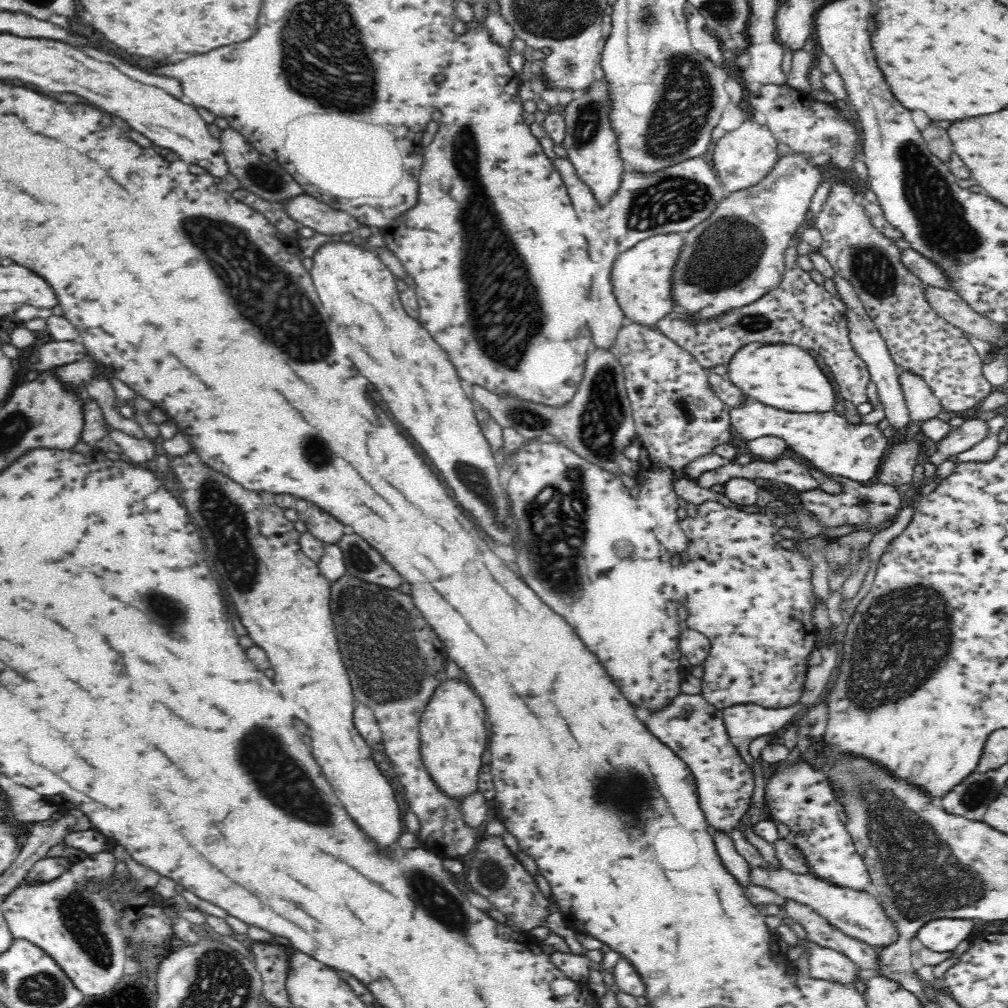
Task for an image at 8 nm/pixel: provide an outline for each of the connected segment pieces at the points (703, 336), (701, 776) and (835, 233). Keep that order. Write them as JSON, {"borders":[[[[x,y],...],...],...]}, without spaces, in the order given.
{"borders":[[[[758,300],[706,319],[684,309],[676,309],[659,320],[656,326],[685,348],[705,370],[711,370],[714,366],[728,366],[734,355],[746,345],[746,340],[754,340],[754,343],[758,343],[758,340],[778,340],[778,332],[782,332],[782,336],[786,336],[786,344],[790,344],[790,320],[758,320]]],[[[681,692],[665,705],[650,709],[646,724],[650,733],[682,757],[690,767],[709,834],[712,837],[723,835],[730,838],[738,822],[742,822],[742,818],[750,812],[750,802],[753,795],[757,794],[758,787],[752,768],[730,743],[723,712],[708,704],[700,694]]],[[[844,181],[832,184],[822,210],[813,221],[813,227],[822,235],[822,244],[817,252],[824,255],[835,274],[853,288],[856,297],[862,302],[863,308],[867,310],[870,319],[875,322],[879,333],[884,337],[892,360],[900,369],[920,374],[944,410],[962,412],[988,398],[993,388],[983,376],[983,364],[980,362],[978,352],[972,346],[972,341],[964,336],[961,328],[939,317],[931,308],[926,297],[926,288],[929,285],[902,263],[903,250],[896,246],[895,240],[882,235],[882,232],[872,225],[864,201],[856,195],[852,186]]]]}

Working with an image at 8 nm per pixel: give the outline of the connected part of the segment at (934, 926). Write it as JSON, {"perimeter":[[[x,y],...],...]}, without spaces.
{"perimeter":[[[956,917],[939,918],[926,921],[926,924],[918,929],[915,936],[922,946],[934,952],[950,952],[950,950],[954,950],[962,940],[970,939],[973,935],[976,936],[976,934],[972,932],[972,928],[974,928],[974,924],[968,919]]]}

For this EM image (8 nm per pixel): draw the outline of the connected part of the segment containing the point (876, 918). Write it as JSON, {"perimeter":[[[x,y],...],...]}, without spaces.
{"perimeter":[[[748,864],[747,875],[754,886],[768,888],[777,896],[785,900],[793,900],[798,904],[805,904],[820,913],[830,924],[840,929],[844,934],[864,941],[875,948],[877,946],[887,947],[898,938],[898,931],[893,922],[885,915],[883,908],[876,899],[876,894],[868,891],[856,891],[850,888],[842,888],[828,881],[818,879],[814,874],[796,874],[792,871],[766,866],[752,866]]]}

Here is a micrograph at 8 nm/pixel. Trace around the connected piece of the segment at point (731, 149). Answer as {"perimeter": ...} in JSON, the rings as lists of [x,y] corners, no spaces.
{"perimeter":[[[752,118],[744,120],[739,128],[726,131],[724,136],[712,145],[708,156],[726,193],[744,191],[745,188],[753,187],[764,180],[778,162],[778,143],[766,125],[762,126]]]}

